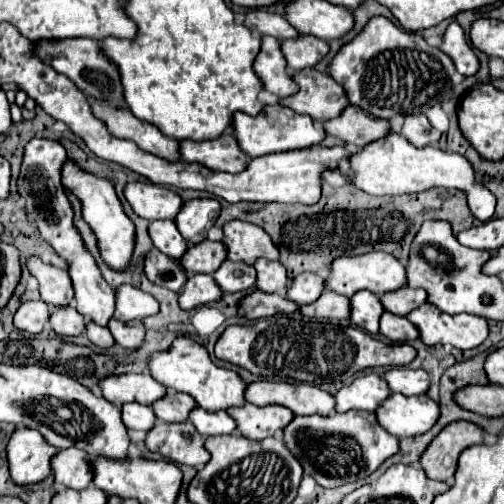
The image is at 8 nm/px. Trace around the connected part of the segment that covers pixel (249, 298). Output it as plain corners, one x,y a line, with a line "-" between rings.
254,290
238,302
238,310
244,312
244,318
256,320
264,316
274,316
274,314
292,314
298,310
298,306
284,296

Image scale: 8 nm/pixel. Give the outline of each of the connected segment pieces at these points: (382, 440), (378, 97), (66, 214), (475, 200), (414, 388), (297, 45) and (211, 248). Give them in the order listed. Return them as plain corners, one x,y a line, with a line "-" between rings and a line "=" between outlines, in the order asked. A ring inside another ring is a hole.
362,410
330,416
294,416
294,420
284,428
284,444
298,458
304,474
310,474
324,488
336,488
362,480
388,456
398,452
398,438
388,434
376,422
372,412
=
374,16
362,32
344,44
328,64
330,76
342,84
350,104
368,110
380,120
420,114
452,94
450,76
456,72
452,60
426,44
418,32
394,26
384,16
=
32,138
24,146
24,158
20,164
20,176
16,180
20,196
32,196
32,222
36,224
38,232
48,240
48,244
56,250
56,254
68,264
68,274
74,286
74,302
76,310
86,318
94,320
100,326
106,326
108,318
114,314
114,290
102,278
98,264
90,252
86,252
86,244
74,228
74,208
66,196
66,188
62,186
62,166
66,164
68,156
64,146
58,140
48,138
=
390,132
390,136
384,136
374,144
366,144
366,148
354,152
348,162
350,162
350,182
368,194
398,196
398,194
422,192
434,186
458,188
468,194
470,210
478,220
486,222
494,214
496,206
494,194
482,184
474,182
474,170
464,156
454,152
444,152
434,146
414,148
414,144
410,144
400,132
=
392,368
382,374
382,378
388,382
390,392
400,392
406,396
418,396
424,394
428,388
428,374
424,370
412,370
412,368
=
300,34
298,40
280,40
280,48
288,66
294,66
290,70
298,72
302,68
314,66
322,56
326,56
328,42
318,40
316,36
=
202,240
196,246
190,246
186,250
186,256
182,256
182,268
186,270
186,274
212,274
214,270
218,270
218,266
222,264
222,260
226,258
226,248
220,242
212,242
212,240

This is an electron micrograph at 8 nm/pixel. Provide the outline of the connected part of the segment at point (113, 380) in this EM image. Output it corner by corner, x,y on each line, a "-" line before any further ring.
118,374
118,376
104,376
98,380
102,396
110,400
114,406
124,402
140,402
152,404
166,394
166,388
156,382
150,374

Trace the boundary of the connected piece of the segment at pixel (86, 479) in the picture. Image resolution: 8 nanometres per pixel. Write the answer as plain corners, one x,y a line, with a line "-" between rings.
66,448
66,450
58,450
52,460
52,474
54,480
58,484
64,484
72,490
82,490
92,482
92,468
86,452
78,450
78,448

